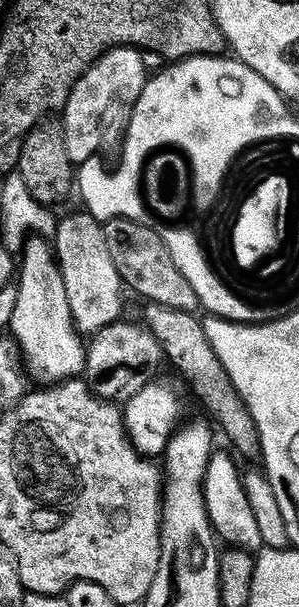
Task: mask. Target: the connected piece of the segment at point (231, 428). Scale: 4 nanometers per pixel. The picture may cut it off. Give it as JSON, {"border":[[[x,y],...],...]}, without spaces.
{"border":[[[146,304],[144,324],[161,345],[164,360],[169,361],[181,372],[182,377],[193,387],[198,399],[205,404],[205,409],[217,420],[216,428],[225,432],[225,437],[234,445],[238,458],[246,457],[249,463],[261,461],[261,440],[255,427],[255,419],[251,419],[251,411],[243,403],[243,399],[235,391],[223,363],[219,363],[219,355],[211,347],[207,339],[207,331],[202,318],[197,313],[175,311],[175,307]]]}

